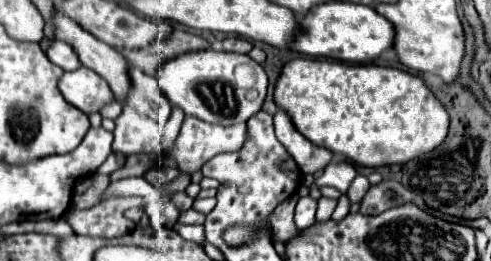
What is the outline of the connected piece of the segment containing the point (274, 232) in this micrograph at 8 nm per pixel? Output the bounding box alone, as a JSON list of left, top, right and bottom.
[269,193,299,243]

